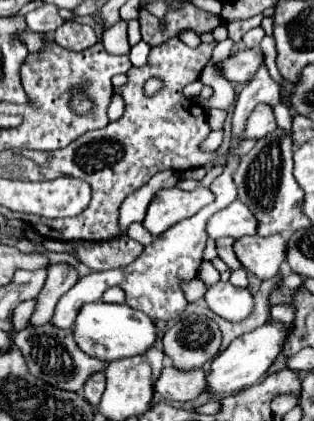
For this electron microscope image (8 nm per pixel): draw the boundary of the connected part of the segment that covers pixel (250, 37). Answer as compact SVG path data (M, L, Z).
M255 27L255 29L247 31L247 33L243 35L243 43L245 43L245 47L259 47L263 35L265 35L265 33L263 33L261 27Z

